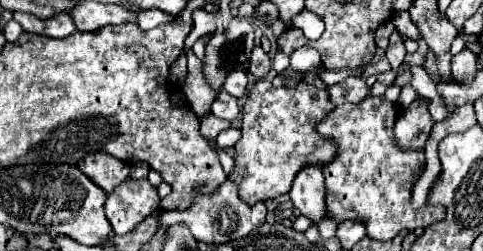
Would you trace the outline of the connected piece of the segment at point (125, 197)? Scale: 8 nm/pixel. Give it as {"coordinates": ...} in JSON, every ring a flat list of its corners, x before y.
{"coordinates":[[126,179,106,199,104,211,116,235,132,231,140,221,160,207,156,187,148,179]]}

